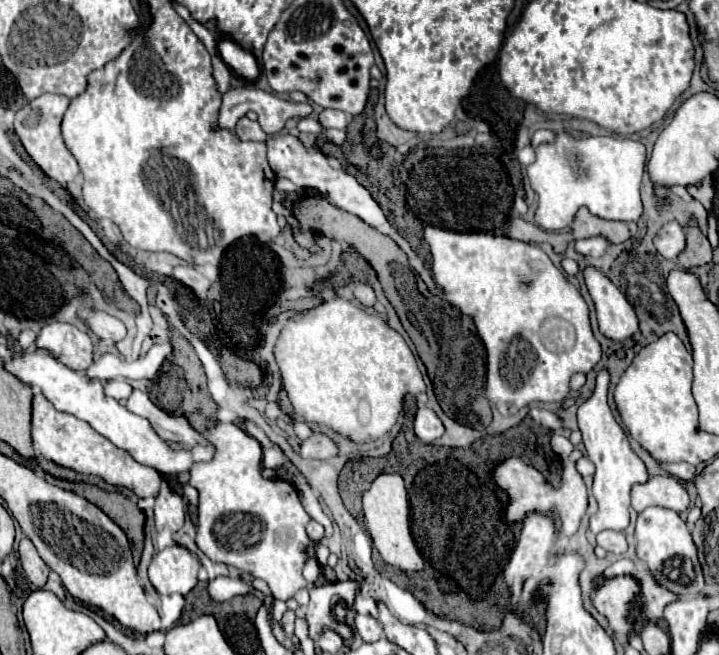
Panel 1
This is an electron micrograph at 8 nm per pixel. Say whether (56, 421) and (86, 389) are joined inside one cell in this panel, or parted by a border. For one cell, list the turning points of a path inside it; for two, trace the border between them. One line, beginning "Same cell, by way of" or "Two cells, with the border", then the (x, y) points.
Two cells, with the border (34, 391), (41, 392), (57, 411), (70, 413), (89, 423), (97, 433), (106, 437), (115, 447), (127, 451), (132, 457)

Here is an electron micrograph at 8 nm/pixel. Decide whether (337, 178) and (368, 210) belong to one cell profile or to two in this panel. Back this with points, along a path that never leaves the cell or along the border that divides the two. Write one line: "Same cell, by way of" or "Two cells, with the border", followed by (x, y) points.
Same cell, by way of (356, 192)

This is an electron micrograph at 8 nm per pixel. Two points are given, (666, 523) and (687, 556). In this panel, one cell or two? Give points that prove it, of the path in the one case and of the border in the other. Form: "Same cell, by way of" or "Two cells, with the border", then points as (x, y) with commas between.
Same cell, by way of (679, 540)

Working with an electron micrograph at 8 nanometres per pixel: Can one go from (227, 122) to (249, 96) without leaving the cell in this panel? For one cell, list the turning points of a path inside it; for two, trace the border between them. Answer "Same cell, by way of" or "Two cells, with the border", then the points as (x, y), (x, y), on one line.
Same cell, by way of (225, 106)

